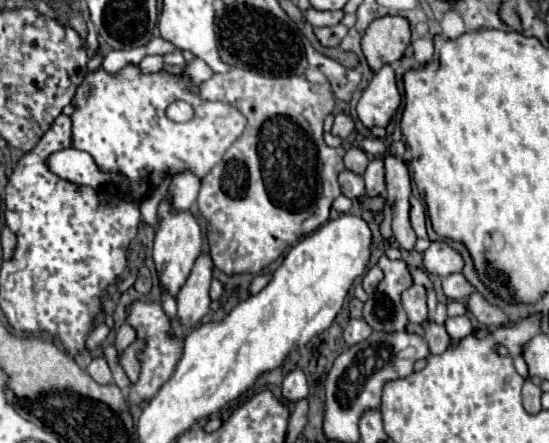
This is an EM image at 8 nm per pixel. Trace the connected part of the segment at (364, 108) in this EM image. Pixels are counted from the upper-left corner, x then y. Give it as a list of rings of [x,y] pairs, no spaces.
[[[382,66],[368,86],[362,90],[358,102],[358,118],[366,128],[388,126],[392,114],[400,106],[400,92],[396,88],[396,78],[392,66]]]

